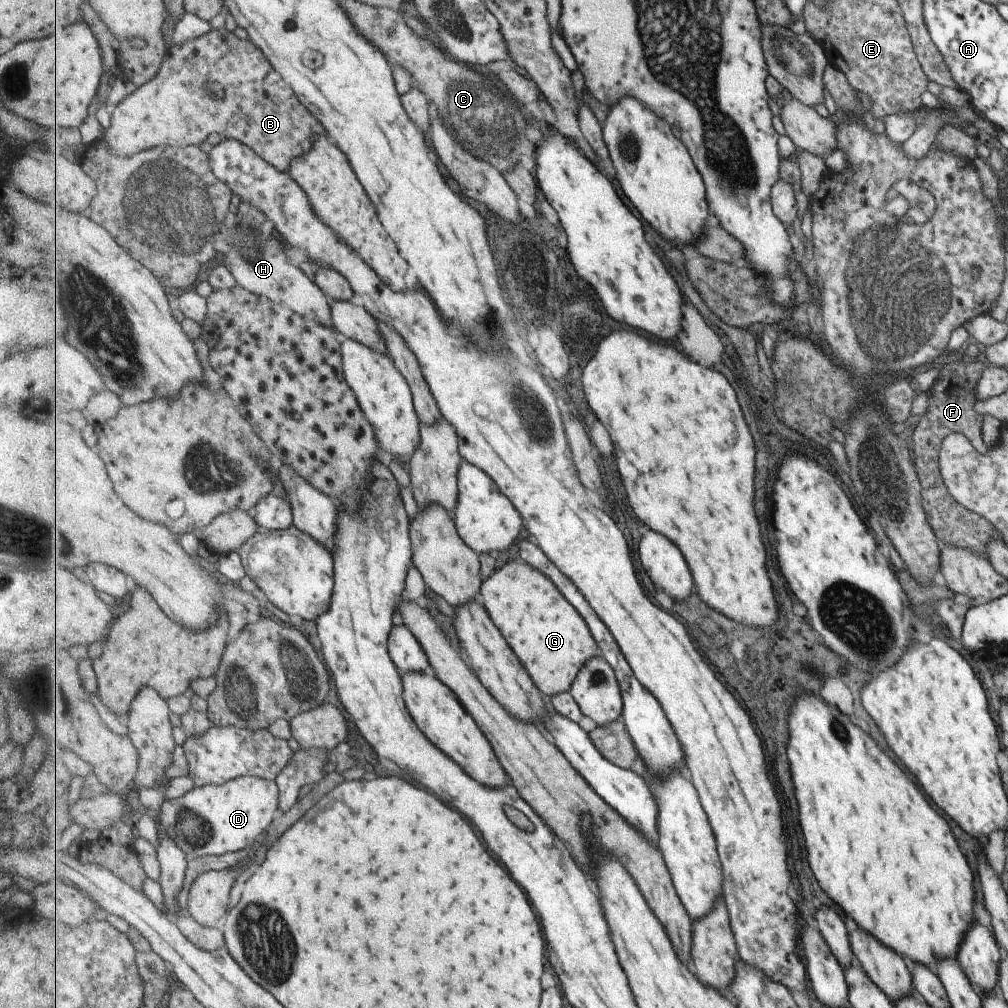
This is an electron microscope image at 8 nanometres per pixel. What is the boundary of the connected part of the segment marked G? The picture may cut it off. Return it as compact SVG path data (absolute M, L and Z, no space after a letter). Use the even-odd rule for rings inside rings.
M520 559L506 563L496 570L489 580L484 580L481 595L484 607L492 615L493 622L508 639L515 654L519 656L533 678L533 682L537 684L541 692L544 692L547 699L555 694L569 692L585 665L601 655L596 637L580 611L569 602L568 598L565 598L560 588L548 575L543 574L529 563Z

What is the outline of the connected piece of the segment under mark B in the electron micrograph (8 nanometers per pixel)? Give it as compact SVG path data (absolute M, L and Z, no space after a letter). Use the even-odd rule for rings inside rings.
M225 27L181 48L173 44L157 78L113 108L99 102L95 117L104 129L103 140L115 156L135 156L157 147L199 145L209 134L219 134L249 145L269 164L288 173L292 161L313 150L313 138L325 132L323 124L299 102L293 88L273 70L265 54L251 40L239 40ZM261 86L269 86L271 94Z

